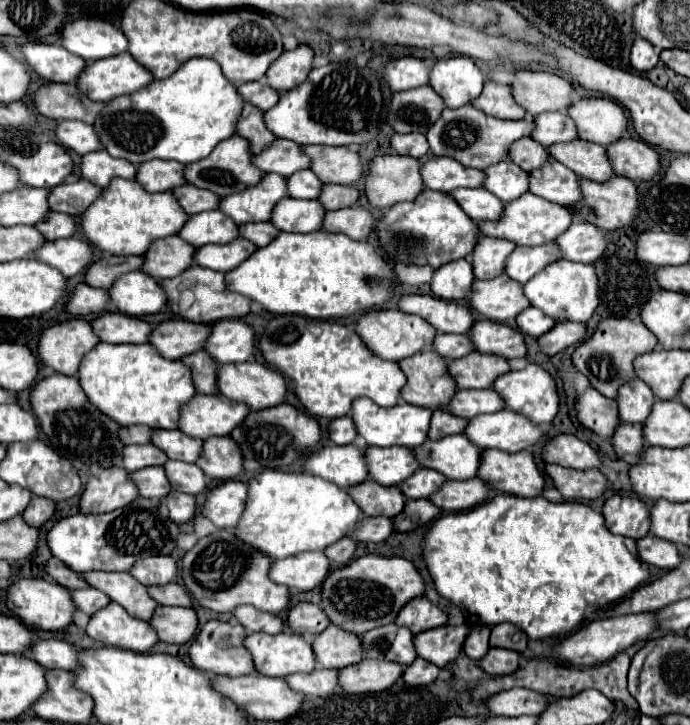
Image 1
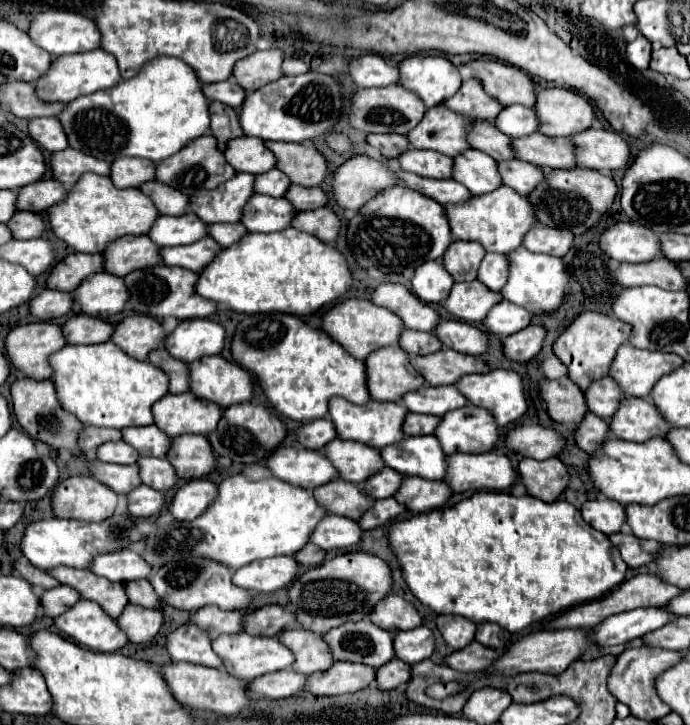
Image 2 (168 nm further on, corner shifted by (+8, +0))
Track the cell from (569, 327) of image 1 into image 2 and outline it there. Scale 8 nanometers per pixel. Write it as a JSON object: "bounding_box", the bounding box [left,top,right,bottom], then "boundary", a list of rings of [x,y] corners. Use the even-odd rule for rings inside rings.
{"bounding_box":[502,325,546,363],"boundary":[[[528,325],[520,329],[518,333],[504,337],[502,339],[504,357],[508,357],[510,361],[520,361],[520,363],[530,361],[540,351],[544,335],[546,335],[546,329],[542,325]]]}

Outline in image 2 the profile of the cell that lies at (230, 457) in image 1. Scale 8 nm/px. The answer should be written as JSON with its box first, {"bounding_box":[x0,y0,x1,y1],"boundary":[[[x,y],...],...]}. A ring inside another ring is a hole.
{"bounding_box":[166,435,216,479],"boundary":[[[204,435],[174,437],[166,457],[180,479],[200,479],[216,469],[212,447]]]}

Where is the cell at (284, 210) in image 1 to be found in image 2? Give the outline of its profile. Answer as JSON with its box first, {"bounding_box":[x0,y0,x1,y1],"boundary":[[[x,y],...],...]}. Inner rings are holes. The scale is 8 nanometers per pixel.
{"bounding_box":[240,193,296,233],"boundary":[[[254,193],[244,205],[244,217],[240,223],[250,233],[268,233],[268,231],[282,231],[290,227],[296,209],[284,197],[274,199],[268,195]]]}

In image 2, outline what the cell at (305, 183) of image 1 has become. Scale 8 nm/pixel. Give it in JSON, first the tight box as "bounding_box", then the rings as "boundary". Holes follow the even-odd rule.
{"bounding_box":[256,169,290,197],"boundary":[[[270,169],[268,173],[256,175],[256,193],[264,193],[270,197],[282,197],[288,187],[290,187],[288,177],[278,169]]]}

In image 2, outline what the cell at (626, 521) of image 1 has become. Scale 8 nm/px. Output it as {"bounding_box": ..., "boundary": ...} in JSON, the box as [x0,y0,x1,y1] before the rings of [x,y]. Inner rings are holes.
{"bounding_box":[580,499,626,535],"boundary":[[[594,499],[586,501],[580,509],[584,521],[592,525],[594,529],[610,535],[618,533],[626,521],[624,517],[624,507],[618,501],[612,499]]]}

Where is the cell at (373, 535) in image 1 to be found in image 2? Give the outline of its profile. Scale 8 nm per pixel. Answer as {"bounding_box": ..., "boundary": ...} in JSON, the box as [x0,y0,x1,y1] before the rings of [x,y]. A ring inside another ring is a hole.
{"bounding_box":[312,515,360,551],"boundary":[[[328,515],[320,525],[316,525],[316,533],[312,533],[312,543],[324,551],[330,549],[346,549],[360,541],[360,527],[356,521],[340,515]]]}

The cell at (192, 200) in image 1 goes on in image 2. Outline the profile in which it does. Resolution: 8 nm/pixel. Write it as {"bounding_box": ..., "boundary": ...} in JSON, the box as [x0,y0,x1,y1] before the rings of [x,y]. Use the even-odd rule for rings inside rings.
{"bounding_box":[138,181,188,215],"boundary":[[[148,181],[148,185],[138,187],[146,197],[154,201],[154,207],[160,215],[182,215],[186,213],[188,207],[188,195],[158,183],[158,181]]]}

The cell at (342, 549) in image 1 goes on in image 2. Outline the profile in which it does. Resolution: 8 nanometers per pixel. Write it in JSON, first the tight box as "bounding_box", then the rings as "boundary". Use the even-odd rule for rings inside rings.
{"bounding_box":[294,543,326,567],"boundary":[[[308,543],[304,545],[304,549],[300,549],[300,553],[294,555],[296,561],[300,561],[300,565],[304,567],[314,567],[314,565],[320,565],[324,559],[326,559],[326,551],[322,551],[320,547]]]}

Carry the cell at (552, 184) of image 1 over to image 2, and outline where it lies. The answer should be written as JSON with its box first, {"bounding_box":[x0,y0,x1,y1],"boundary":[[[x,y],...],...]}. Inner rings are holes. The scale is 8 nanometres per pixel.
{"bounding_box":[498,161,544,195],"boundary":[[[500,161],[498,173],[502,177],[502,183],[518,191],[520,195],[528,195],[538,183],[544,181],[542,169],[536,165],[530,165],[526,161]]]}

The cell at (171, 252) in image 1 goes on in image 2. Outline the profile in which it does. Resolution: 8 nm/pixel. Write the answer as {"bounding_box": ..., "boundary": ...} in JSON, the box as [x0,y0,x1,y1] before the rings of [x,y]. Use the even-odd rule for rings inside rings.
{"bounding_box":[102,235,160,277],"boundary":[[[124,235],[112,243],[108,243],[106,251],[102,251],[104,257],[104,271],[124,277],[130,271],[152,267],[160,263],[158,247],[144,235]]]}

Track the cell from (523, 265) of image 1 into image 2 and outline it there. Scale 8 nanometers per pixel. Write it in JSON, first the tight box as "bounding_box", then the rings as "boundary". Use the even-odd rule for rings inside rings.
{"bounding_box":[478,253,508,291],"boundary":[[[486,253],[484,255],[484,261],[480,263],[480,269],[478,269],[478,281],[482,285],[486,285],[488,289],[494,289],[494,291],[500,291],[506,283],[506,277],[508,277],[508,261],[506,261],[506,255],[500,255],[500,253]]]}

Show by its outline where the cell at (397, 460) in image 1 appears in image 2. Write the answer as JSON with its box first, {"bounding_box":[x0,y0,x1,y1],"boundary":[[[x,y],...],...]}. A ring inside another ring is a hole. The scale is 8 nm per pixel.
{"bounding_box":[322,437,384,485],"boundary":[[[336,437],[328,445],[324,445],[322,451],[328,457],[328,461],[336,465],[340,479],[356,485],[364,483],[372,473],[384,467],[384,461],[378,449],[360,445],[356,441],[342,441]]]}

